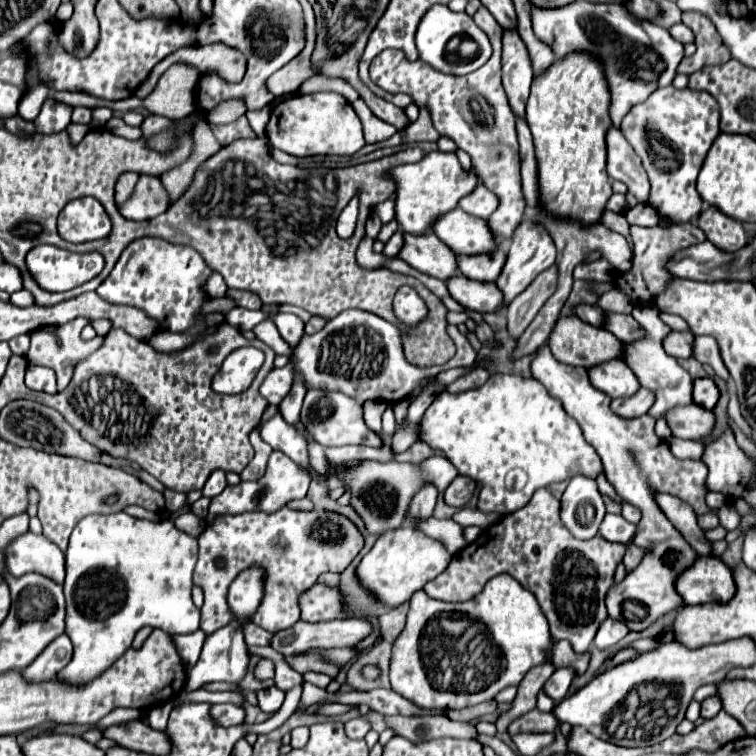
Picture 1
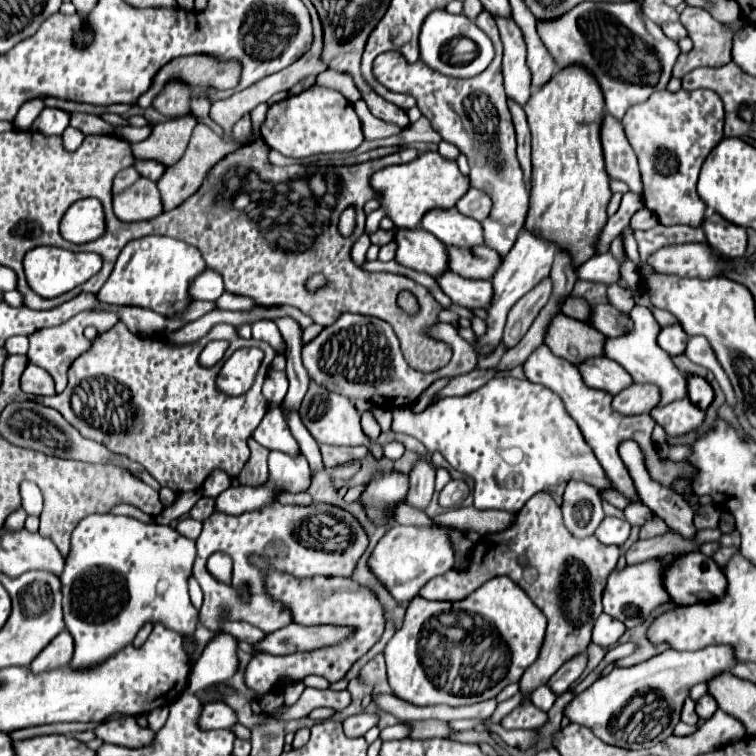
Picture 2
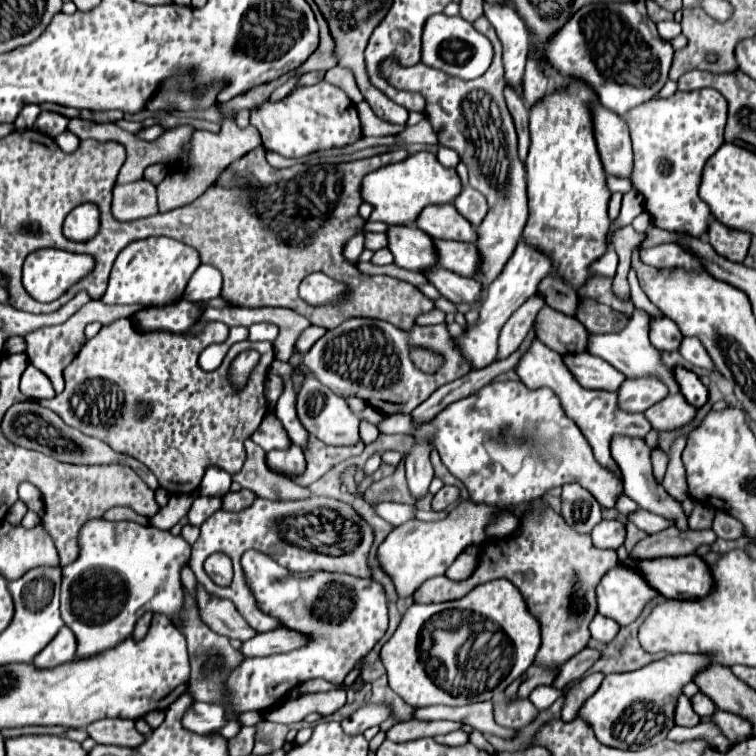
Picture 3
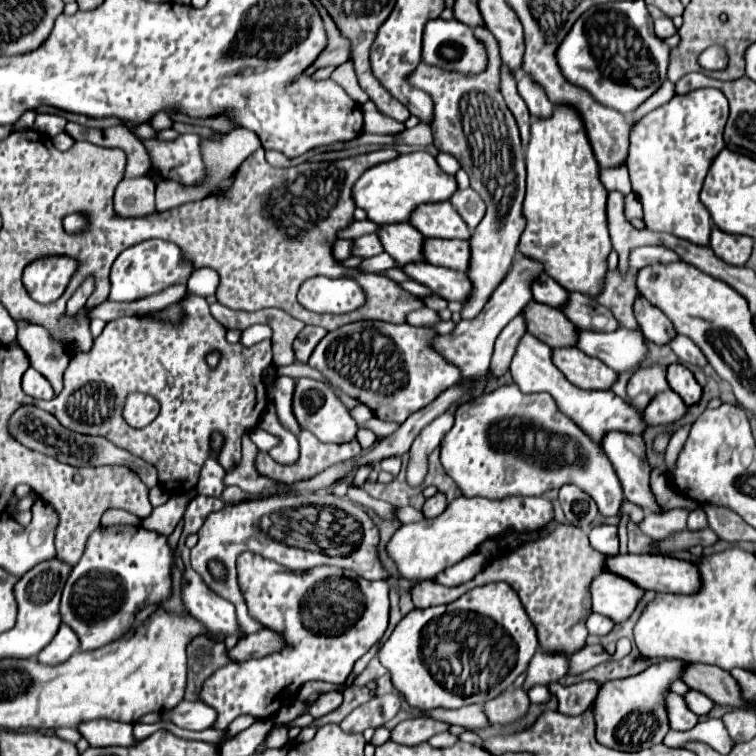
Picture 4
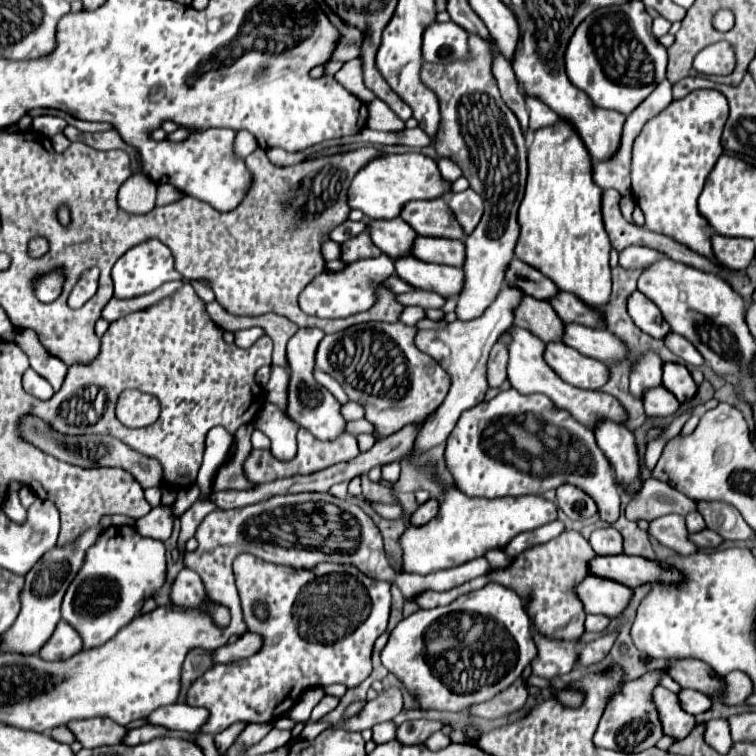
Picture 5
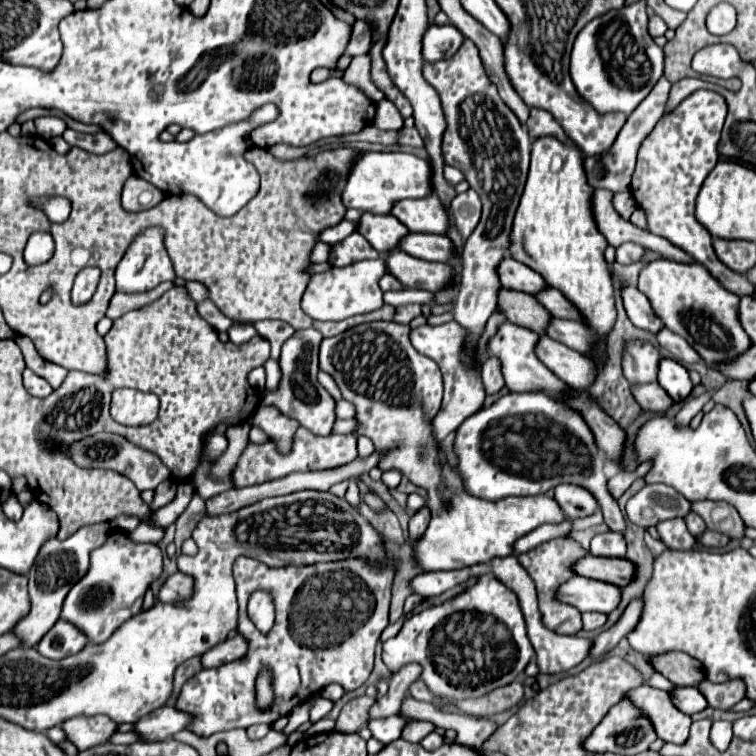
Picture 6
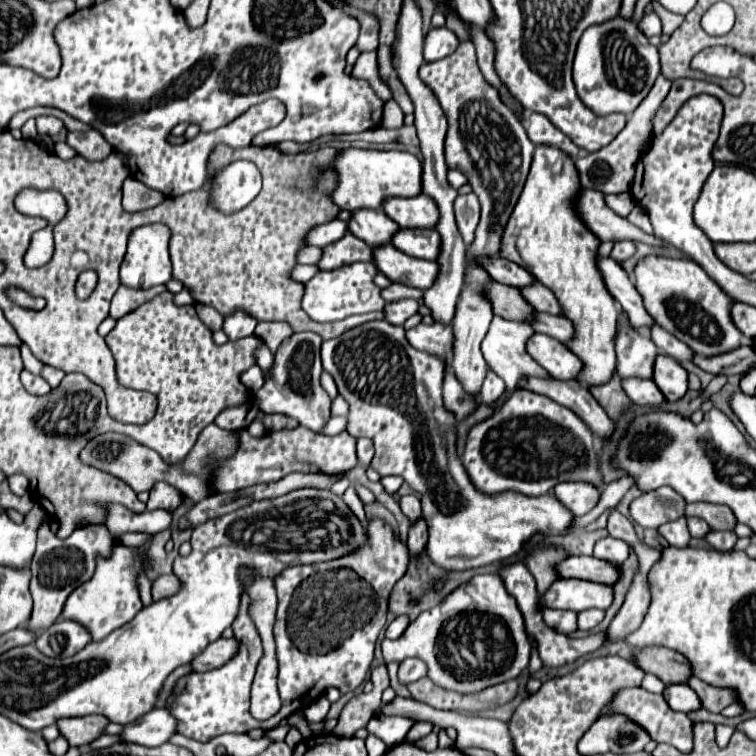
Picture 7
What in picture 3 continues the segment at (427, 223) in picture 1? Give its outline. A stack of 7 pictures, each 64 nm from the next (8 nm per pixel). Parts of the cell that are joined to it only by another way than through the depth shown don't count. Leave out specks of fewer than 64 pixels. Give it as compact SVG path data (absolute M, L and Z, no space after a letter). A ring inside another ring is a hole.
M416 152L410 154L404 162L382 166L370 172L362 180L362 198L374 206L370 222L386 222L386 224L414 224L418 214L430 204L452 204L456 194L462 192L460 176L454 168L444 168L436 154L432 152Z

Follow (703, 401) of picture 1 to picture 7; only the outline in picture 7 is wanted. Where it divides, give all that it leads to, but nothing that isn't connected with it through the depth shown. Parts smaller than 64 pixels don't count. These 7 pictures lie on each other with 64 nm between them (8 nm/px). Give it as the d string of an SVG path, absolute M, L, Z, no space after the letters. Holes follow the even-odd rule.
M670 356L656 358L654 382L658 384L668 402L676 402L688 392L688 372Z

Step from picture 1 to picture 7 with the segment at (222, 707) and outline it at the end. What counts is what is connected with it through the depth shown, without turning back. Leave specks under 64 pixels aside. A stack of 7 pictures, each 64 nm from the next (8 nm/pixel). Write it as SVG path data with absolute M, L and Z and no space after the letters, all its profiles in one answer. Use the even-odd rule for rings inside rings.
M156 708L150 714L124 726L120 734L124 742L134 742L142 746L160 746L172 738L176 732L176 718L166 708Z

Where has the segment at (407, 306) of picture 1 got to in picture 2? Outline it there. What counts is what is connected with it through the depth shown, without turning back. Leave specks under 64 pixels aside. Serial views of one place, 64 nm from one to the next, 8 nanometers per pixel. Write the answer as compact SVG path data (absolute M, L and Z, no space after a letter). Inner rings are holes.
M402 292L402 294L398 296L398 306L400 306L404 312L408 312L408 314L416 314L416 312L418 312L418 302L416 302L416 298L414 298L412 292Z

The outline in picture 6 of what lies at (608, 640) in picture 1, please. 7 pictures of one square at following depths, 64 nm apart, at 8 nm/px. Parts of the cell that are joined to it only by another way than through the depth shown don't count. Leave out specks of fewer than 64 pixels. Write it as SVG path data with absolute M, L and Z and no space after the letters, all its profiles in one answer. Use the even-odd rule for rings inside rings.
M600 612L582 614L582 622L584 622L584 630L598 630L598 628L604 626L606 614L600 614Z

